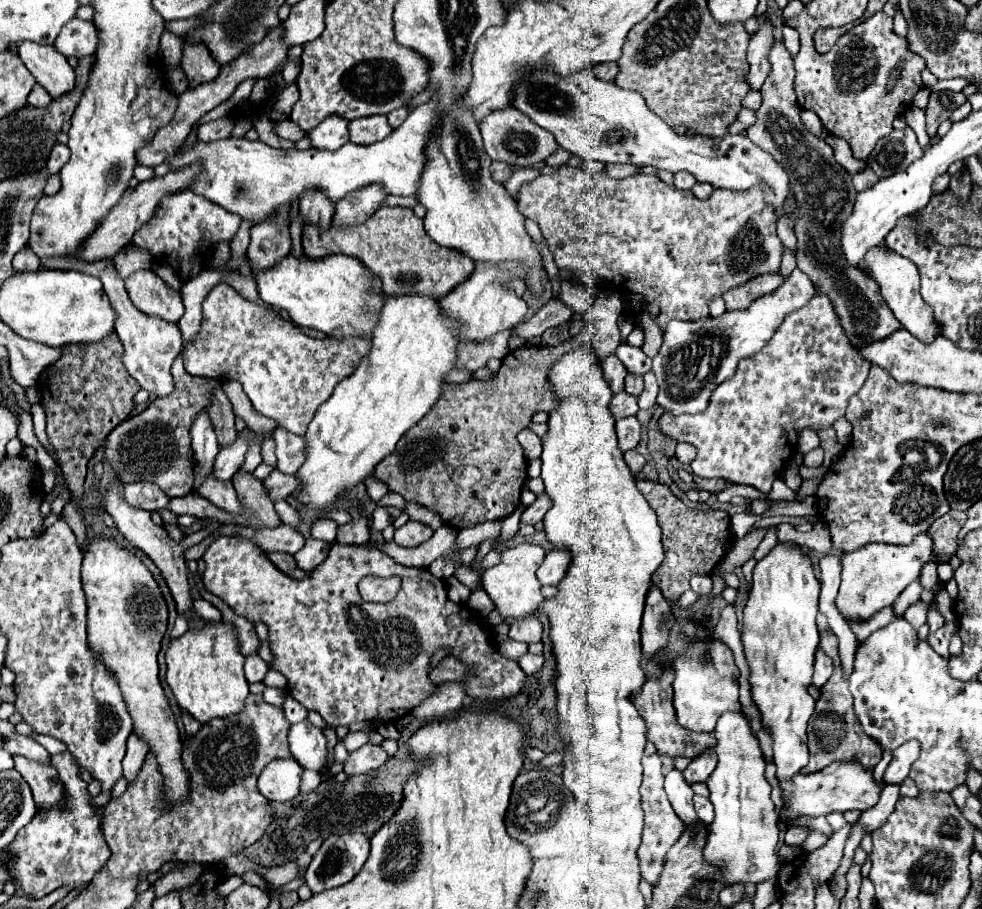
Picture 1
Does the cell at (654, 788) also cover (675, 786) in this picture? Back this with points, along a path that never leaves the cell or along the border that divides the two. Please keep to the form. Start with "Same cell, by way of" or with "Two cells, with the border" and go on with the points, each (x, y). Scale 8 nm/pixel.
Two cells, with the border (665, 776), (664, 790), (676, 814), (684, 822), (685, 827)

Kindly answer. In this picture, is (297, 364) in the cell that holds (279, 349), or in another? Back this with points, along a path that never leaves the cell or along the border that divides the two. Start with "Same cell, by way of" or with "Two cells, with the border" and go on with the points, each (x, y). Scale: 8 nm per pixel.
Same cell, by way of (288, 368)

